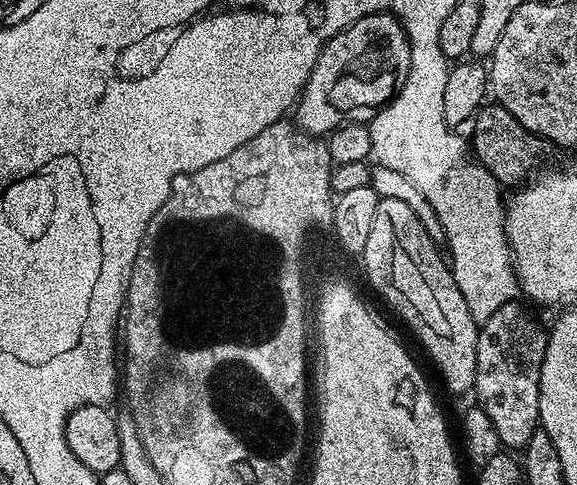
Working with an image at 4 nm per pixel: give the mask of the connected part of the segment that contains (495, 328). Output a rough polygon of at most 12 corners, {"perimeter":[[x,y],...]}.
{"perimeter":[[509,301],[481,324],[472,386],[501,444],[540,428],[548,336]]}

